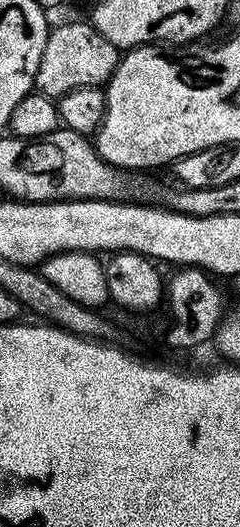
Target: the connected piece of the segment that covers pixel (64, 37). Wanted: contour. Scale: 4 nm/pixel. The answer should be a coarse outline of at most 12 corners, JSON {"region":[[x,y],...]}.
{"region":[[92,21],[49,31],[35,86],[54,100],[104,87],[119,47]]}

